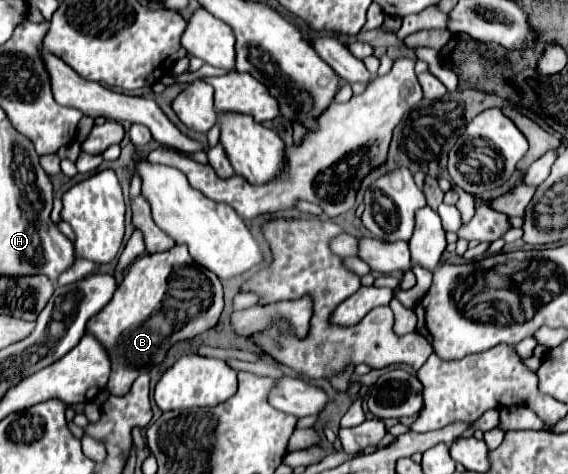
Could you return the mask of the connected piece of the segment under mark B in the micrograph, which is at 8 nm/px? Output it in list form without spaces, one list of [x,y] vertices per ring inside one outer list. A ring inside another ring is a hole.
[[[175,245],[163,253],[147,253],[137,257],[123,275],[123,281],[117,285],[117,291],[97,315],[87,323],[87,333],[91,333],[107,351],[111,361],[111,375],[105,389],[111,395],[125,395],[133,381],[149,371],[153,365],[159,365],[169,347],[177,341],[187,341],[203,331],[217,325],[223,311],[223,293],[221,287],[199,287],[201,273],[195,261],[191,259],[187,247]],[[183,267],[183,285],[171,285],[173,269]]]

